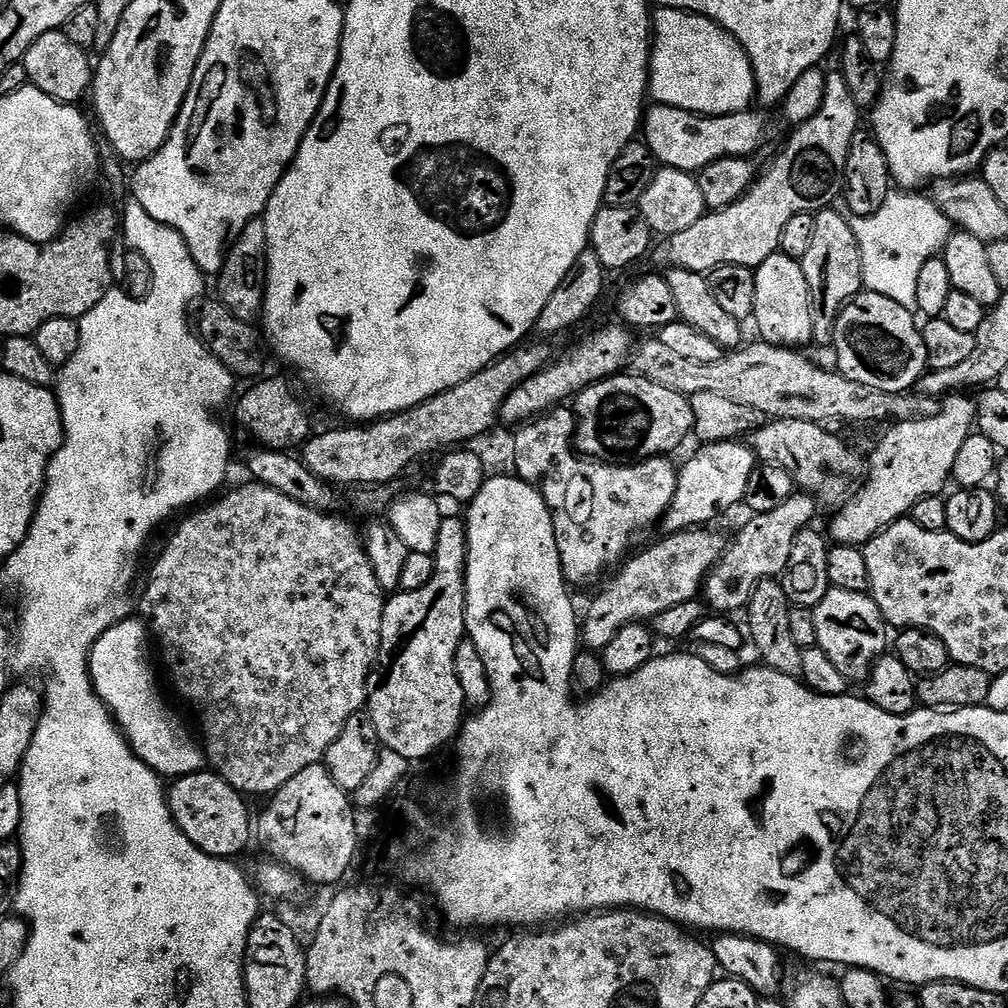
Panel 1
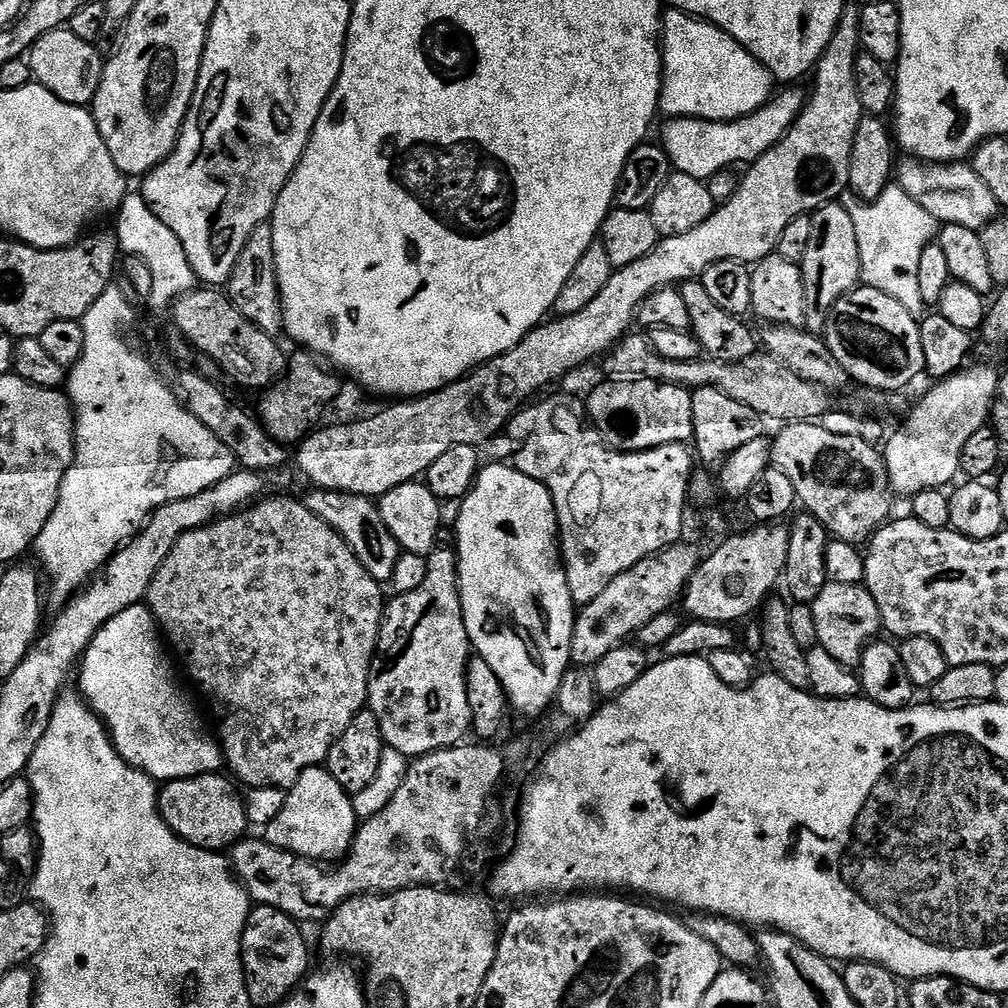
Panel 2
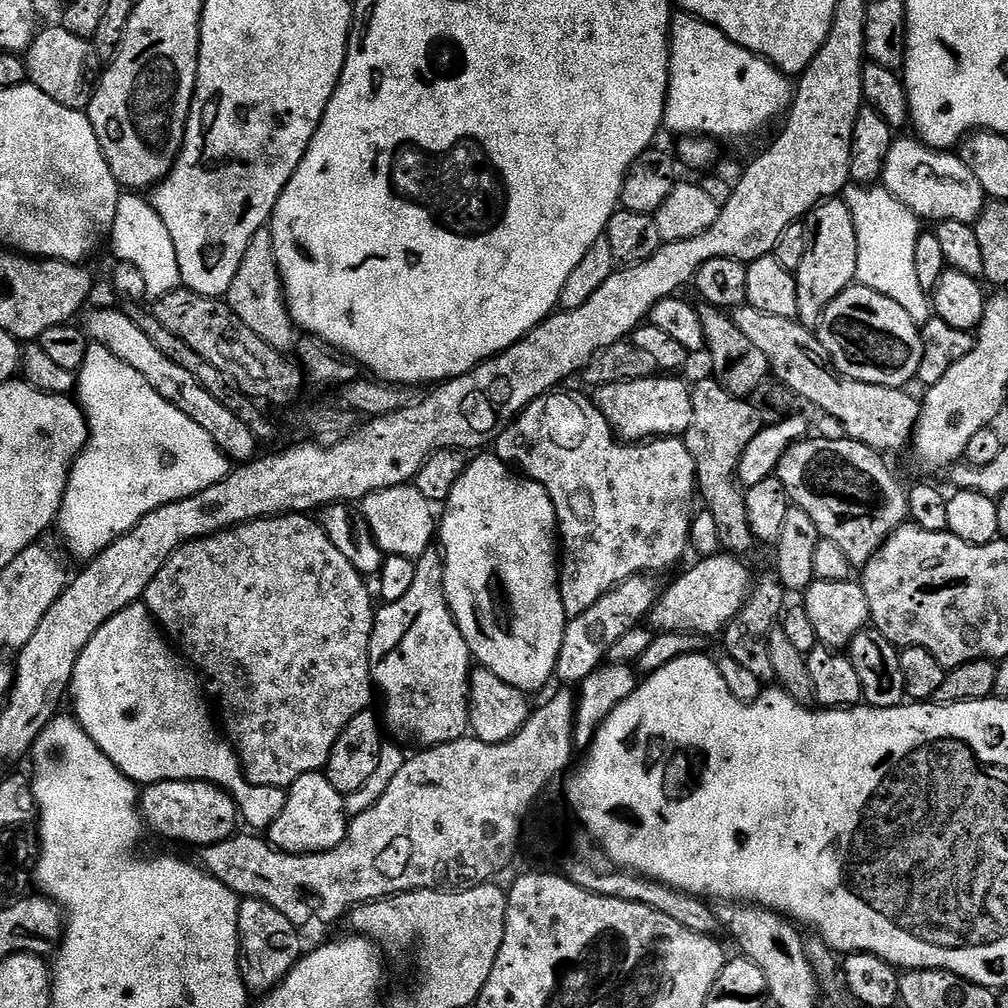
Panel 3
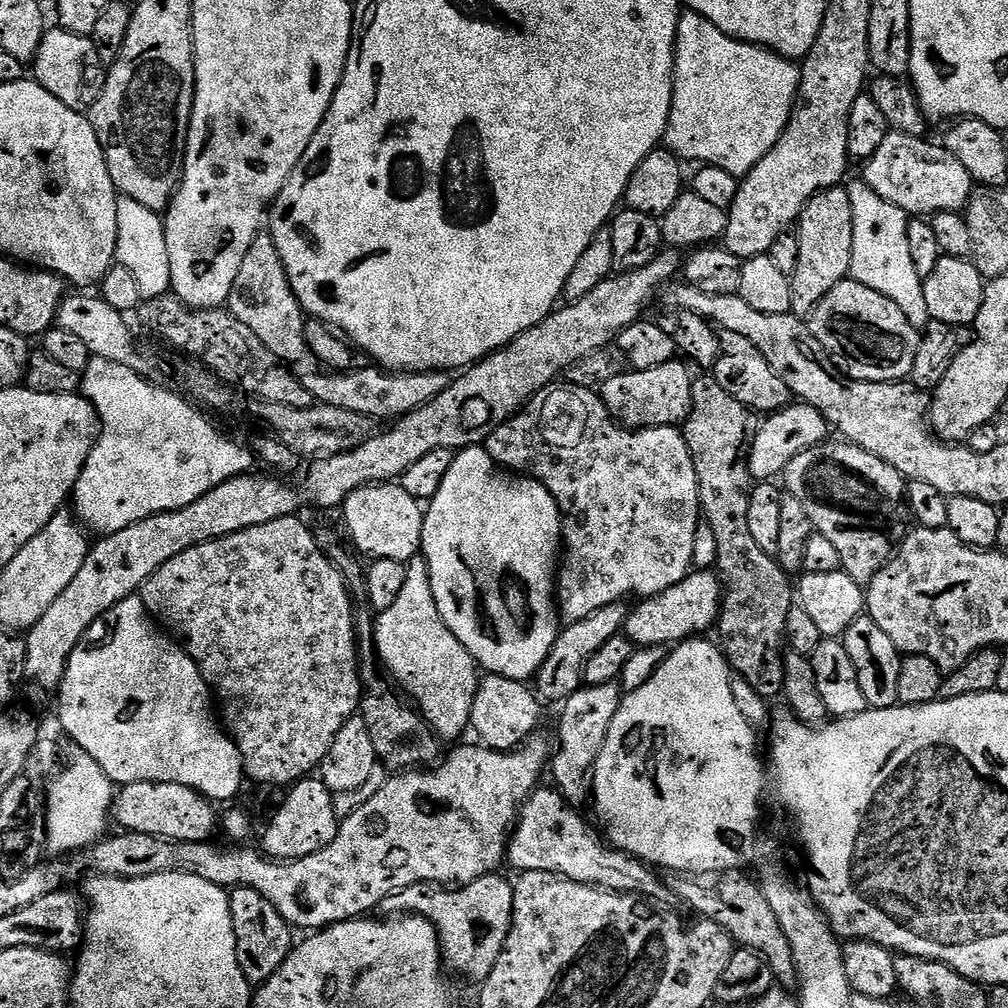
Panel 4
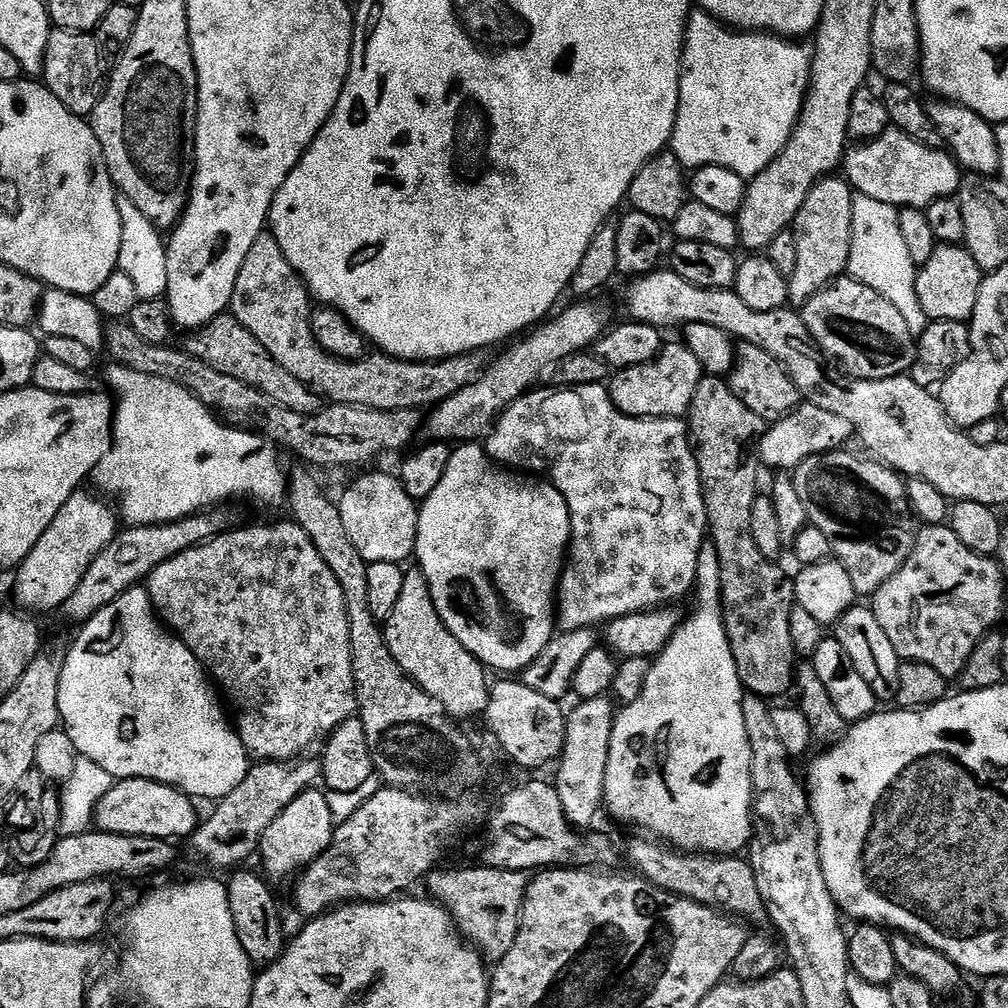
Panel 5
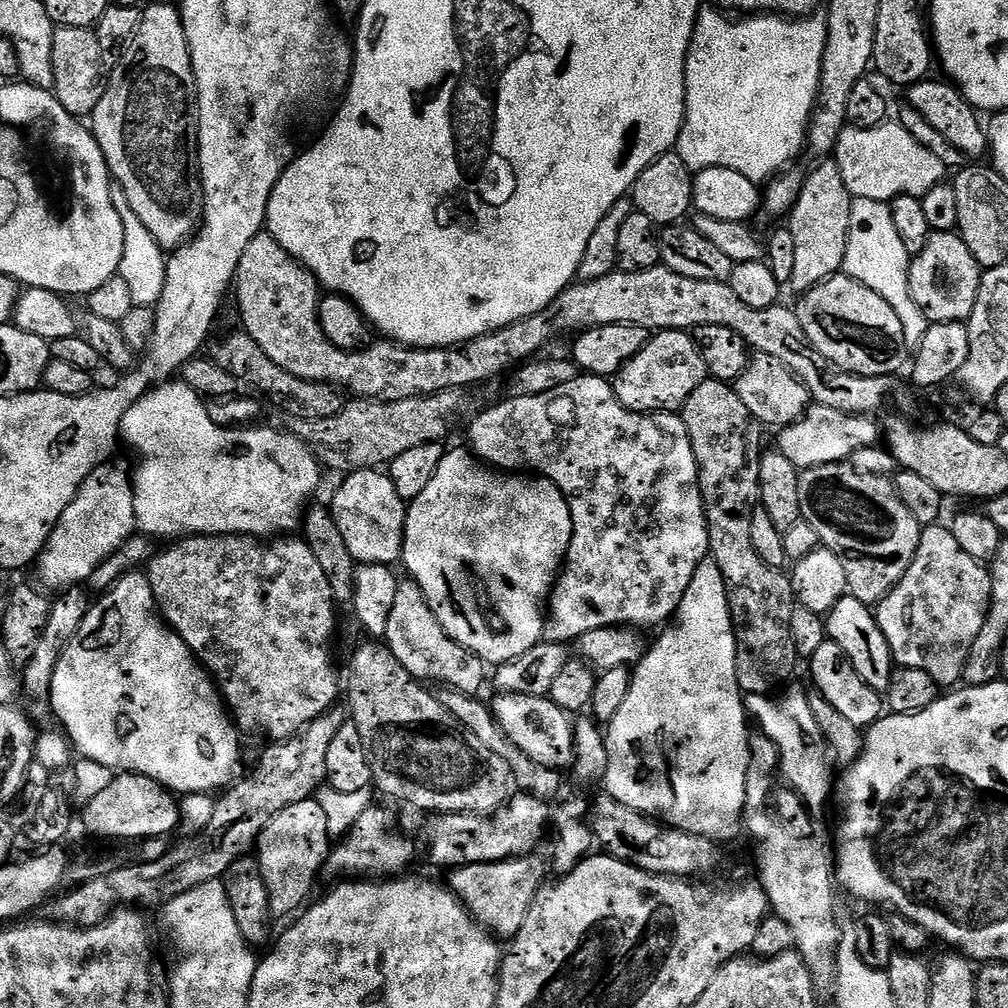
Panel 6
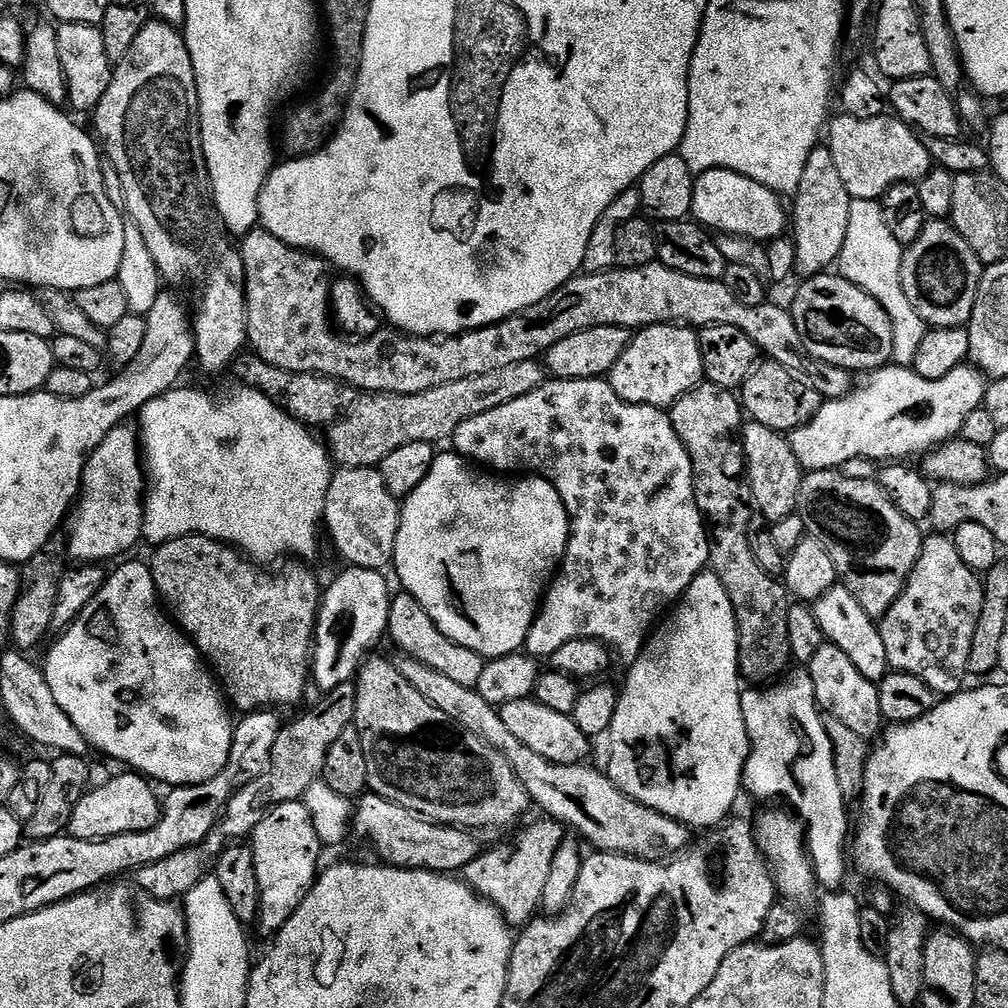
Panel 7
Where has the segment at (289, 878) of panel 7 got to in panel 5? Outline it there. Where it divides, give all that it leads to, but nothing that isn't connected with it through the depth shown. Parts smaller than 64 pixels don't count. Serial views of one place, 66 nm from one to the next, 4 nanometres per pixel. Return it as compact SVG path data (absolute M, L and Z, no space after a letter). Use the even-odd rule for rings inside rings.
M316 791L298 794L298 798L294 798L294 802L290 802L290 806L286 806L262 834L258 856L264 859L263 871L273 881L295 877L309 868L330 846L334 831L330 802L323 791Z

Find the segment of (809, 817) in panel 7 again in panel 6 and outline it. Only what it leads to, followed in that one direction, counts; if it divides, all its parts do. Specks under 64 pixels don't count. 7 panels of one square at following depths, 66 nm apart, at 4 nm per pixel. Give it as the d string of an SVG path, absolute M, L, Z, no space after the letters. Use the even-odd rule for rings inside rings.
M800 688L783 692L766 696L748 696L746 712L751 719L753 716L760 723L759 731L762 735L770 738L770 742L774 742L778 757L778 772L783 783L803 798L809 812L820 814L828 795L831 792L833 795L834 792L833 765L830 763L828 744L822 738L822 730L818 730L818 722L814 722L808 692Z

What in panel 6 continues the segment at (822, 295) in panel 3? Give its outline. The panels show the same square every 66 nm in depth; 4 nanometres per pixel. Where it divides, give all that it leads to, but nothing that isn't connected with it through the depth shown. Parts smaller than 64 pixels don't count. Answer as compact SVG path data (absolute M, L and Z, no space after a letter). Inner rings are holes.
M835 162L817 164L820 165L812 173L805 175L798 202L794 202L786 217L786 227L794 234L794 274L790 288L796 294L809 292L843 269L850 234L854 197L846 190L846 182L842 182L842 170L838 170Z

